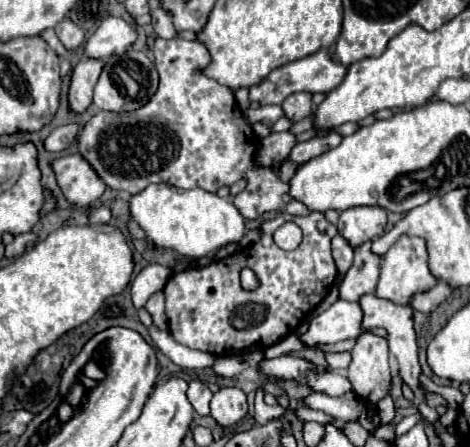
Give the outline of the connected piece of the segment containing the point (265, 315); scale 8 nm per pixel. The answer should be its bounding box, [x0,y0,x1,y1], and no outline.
[163,212,337,356]

